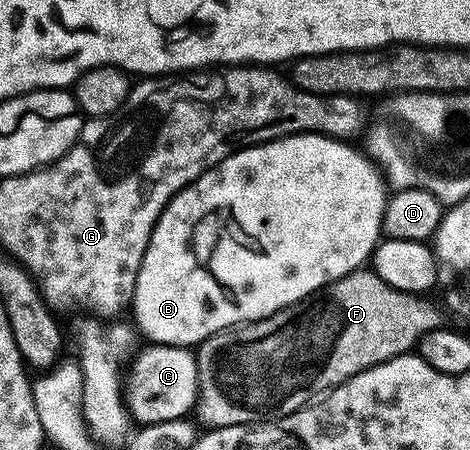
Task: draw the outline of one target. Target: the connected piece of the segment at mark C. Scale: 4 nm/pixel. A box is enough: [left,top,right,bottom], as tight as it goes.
[126,343,200,425]

